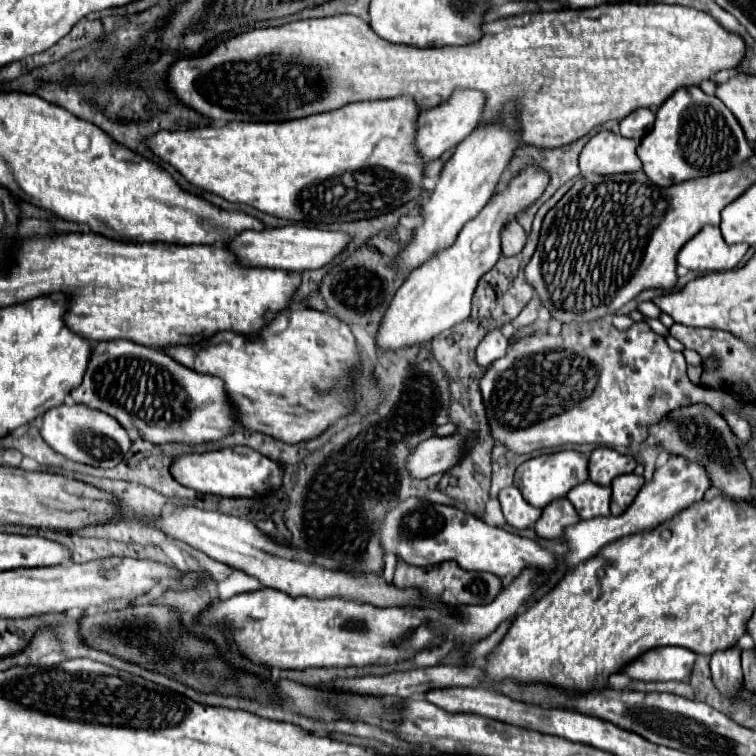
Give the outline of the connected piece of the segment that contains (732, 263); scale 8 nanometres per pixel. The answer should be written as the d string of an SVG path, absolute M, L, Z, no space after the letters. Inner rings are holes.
M704 226L678 254L678 264L698 272L720 272L738 266L748 244L728 246L718 226Z

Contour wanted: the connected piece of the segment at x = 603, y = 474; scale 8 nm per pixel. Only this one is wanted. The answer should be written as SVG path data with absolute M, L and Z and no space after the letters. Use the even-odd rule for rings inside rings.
M596 448L590 454L590 480L602 486L610 486L610 482L620 476L620 474L628 474L634 472L636 468L636 460L632 456L620 454L612 448Z

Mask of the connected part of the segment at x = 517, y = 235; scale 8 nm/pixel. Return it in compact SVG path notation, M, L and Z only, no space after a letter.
M512 220L506 224L506 228L502 230L502 254L504 256L516 256L526 244L526 232L524 228Z

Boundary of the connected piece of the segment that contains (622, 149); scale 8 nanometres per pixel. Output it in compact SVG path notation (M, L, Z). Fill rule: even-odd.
M600 130L580 152L580 170L594 174L622 174L642 170L642 162L636 156L636 146L638 142L632 142L630 138Z

